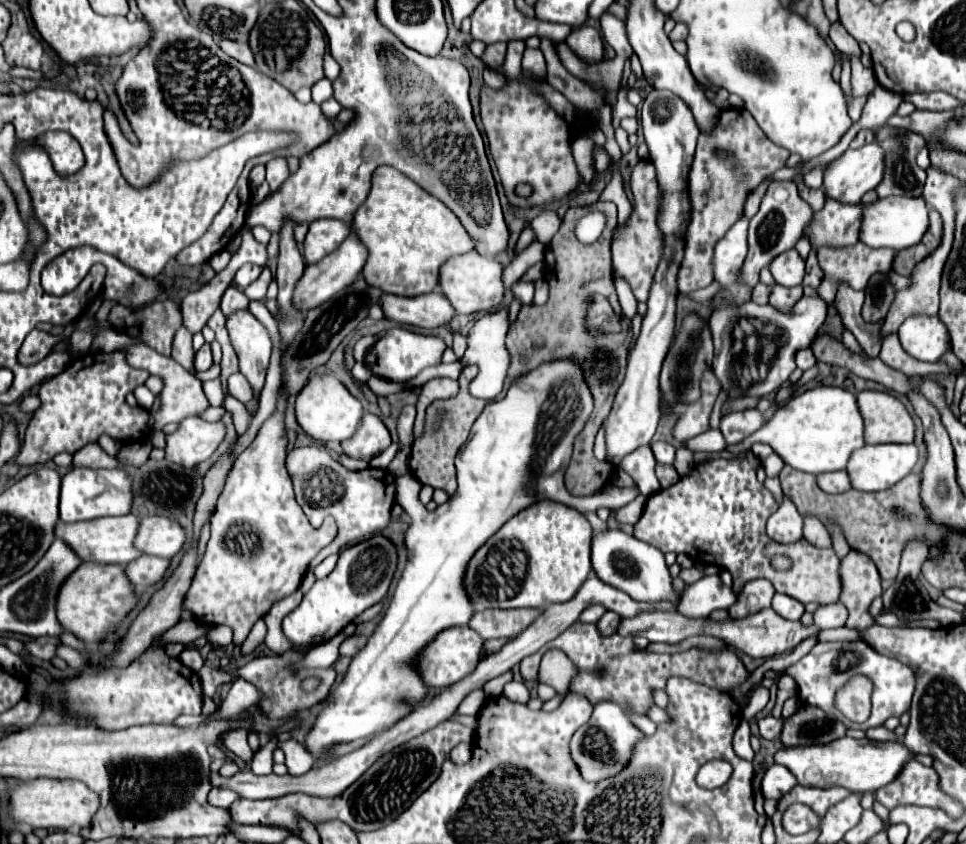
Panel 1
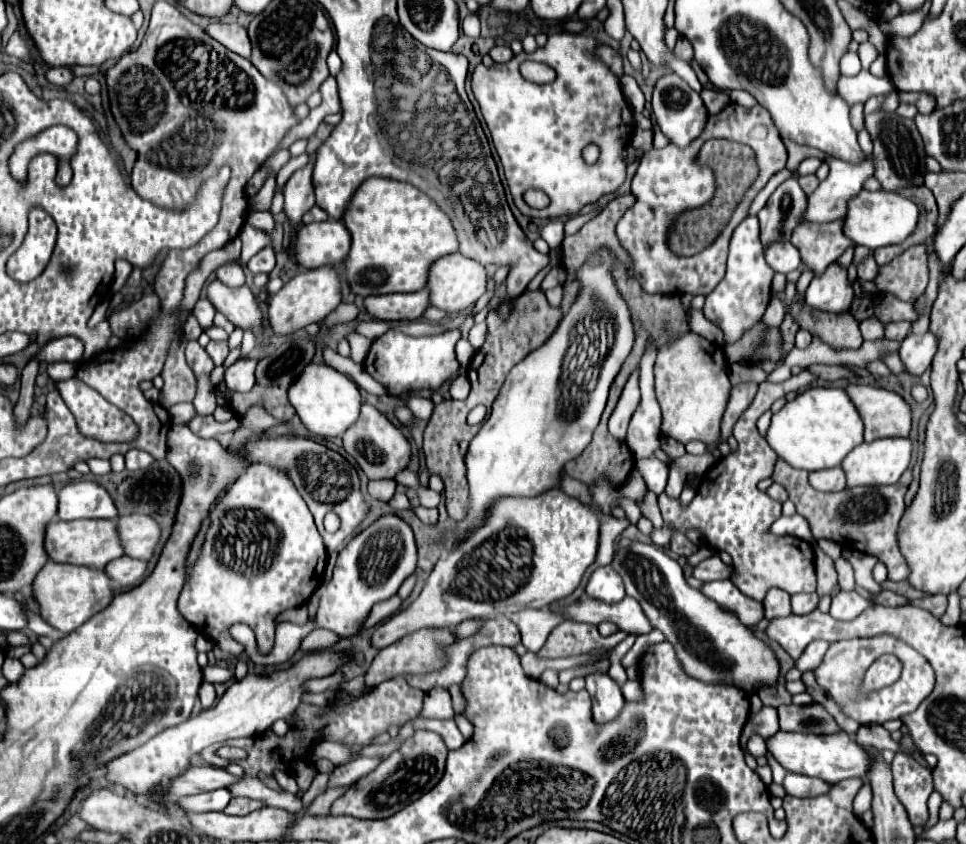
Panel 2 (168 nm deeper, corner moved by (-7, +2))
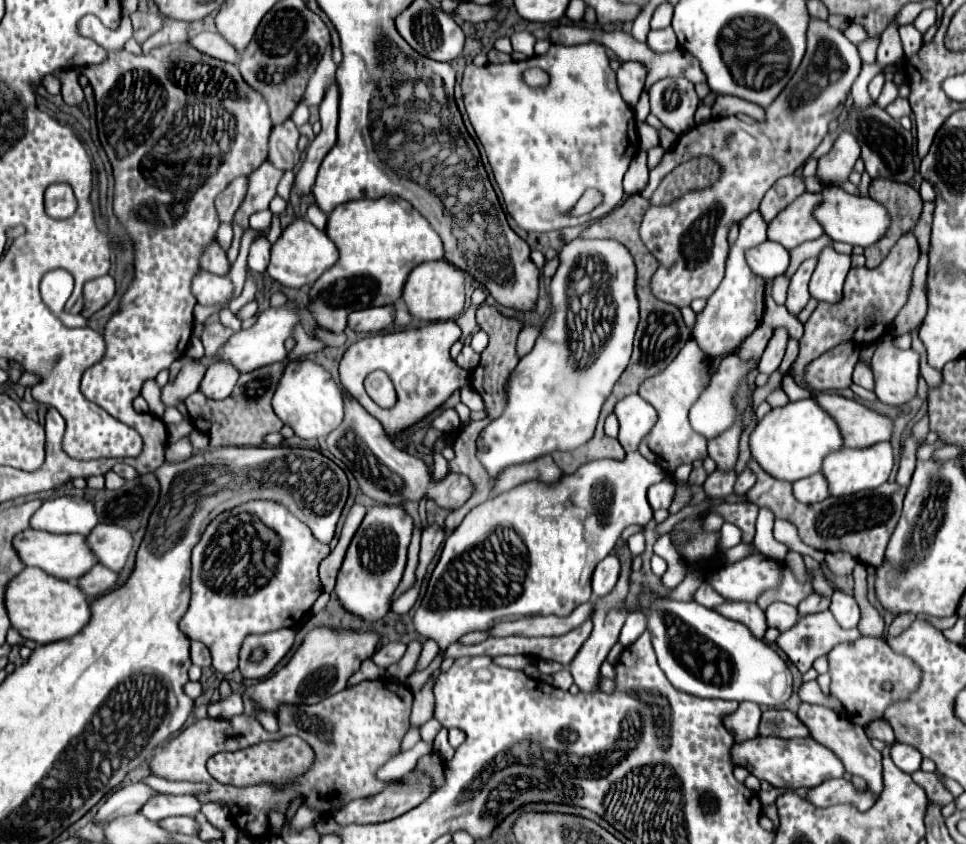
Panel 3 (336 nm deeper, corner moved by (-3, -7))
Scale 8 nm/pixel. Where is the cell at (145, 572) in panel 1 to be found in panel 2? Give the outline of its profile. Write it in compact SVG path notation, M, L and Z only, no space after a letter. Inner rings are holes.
M121 557L121 559L113 559L113 563L107 563L105 573L117 587L133 587L141 581L145 567L147 567L145 561Z

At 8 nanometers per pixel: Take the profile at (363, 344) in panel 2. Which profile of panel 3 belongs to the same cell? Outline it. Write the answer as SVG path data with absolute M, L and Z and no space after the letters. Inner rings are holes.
M395 196L361 198L361 200L353 200L337 206L329 216L325 232L337 244L339 260L333 268L329 268L329 272L325 272L325 276L321 276L321 280L315 282L311 290L311 312L321 328L335 334L341 334L345 330L347 316L353 310L395 304L397 300L401 300L405 280L415 266L445 258L443 242L439 234L431 228L431 224L407 200L395 198Z

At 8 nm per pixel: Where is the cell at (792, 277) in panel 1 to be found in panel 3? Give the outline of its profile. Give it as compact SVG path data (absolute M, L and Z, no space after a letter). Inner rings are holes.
M765 240L763 244L747 252L747 264L757 276L765 280L783 276L785 270L789 268L789 260L791 260L789 252L779 242L773 240Z

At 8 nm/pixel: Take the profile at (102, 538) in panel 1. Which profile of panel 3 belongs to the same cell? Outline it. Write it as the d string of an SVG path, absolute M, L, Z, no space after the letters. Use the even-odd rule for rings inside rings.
M29 528L25 532L19 532L15 536L13 546L17 548L17 554L21 556L25 566L37 566L53 576L61 576L65 580L79 580L89 572L97 562L97 556L87 544L87 538L81 534L49 534L45 530Z

